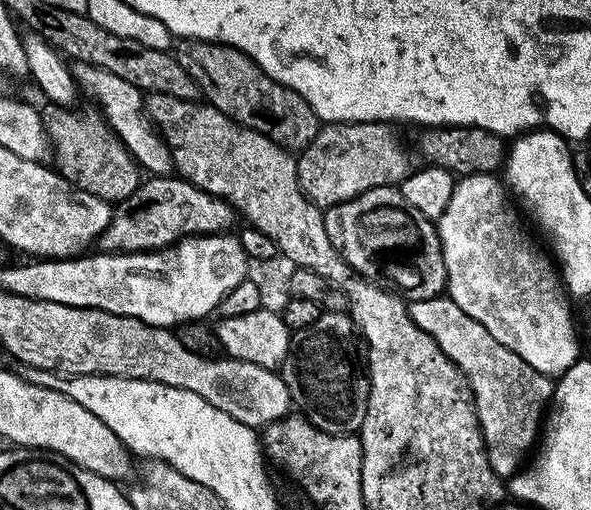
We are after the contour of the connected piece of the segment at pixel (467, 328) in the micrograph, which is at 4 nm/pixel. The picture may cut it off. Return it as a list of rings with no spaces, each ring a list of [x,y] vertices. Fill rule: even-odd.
[[[449,296],[411,301],[408,309],[413,322],[436,340],[437,346],[465,376],[473,392],[489,466],[499,478],[512,478],[521,469],[522,454],[531,448],[537,434],[539,437],[546,407],[553,399],[553,379],[520,360],[520,356],[500,344],[478,320],[468,316]]]

